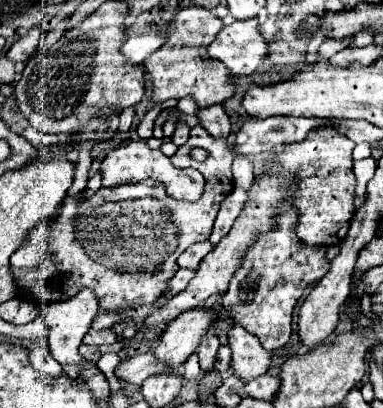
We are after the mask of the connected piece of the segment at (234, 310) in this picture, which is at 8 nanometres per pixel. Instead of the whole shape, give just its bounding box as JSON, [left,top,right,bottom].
[223,202,329,350]

